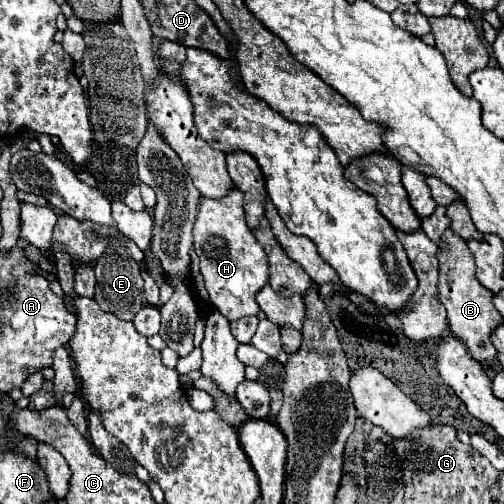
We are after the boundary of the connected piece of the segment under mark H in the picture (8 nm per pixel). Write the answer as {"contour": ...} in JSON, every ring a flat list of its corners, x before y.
{"contour":[[232,189,222,201,202,199,194,223,194,247,200,257,200,271,210,293,210,303,230,321,258,315,260,307,256,303,256,293,268,285,270,265,266,251,246,223,244,197,238,189]]}

